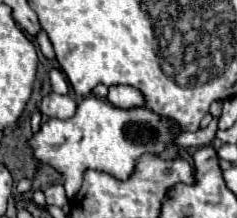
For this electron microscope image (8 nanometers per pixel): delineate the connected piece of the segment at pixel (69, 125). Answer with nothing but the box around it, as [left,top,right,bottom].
[31,97,177,197]

